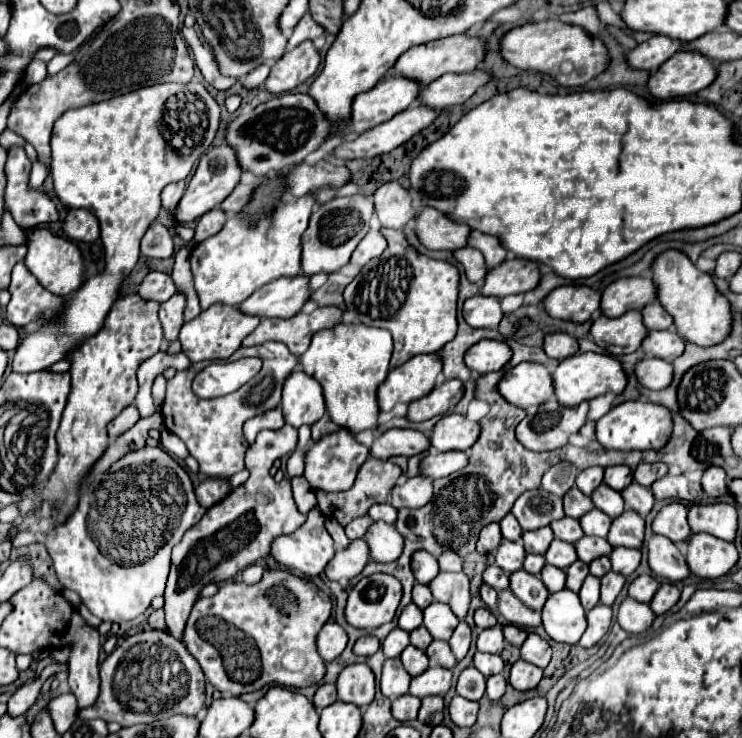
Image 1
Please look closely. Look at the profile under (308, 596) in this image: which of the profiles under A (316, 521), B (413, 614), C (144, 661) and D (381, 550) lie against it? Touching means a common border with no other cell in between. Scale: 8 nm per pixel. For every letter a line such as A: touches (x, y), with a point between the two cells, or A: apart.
A: touches (295, 573)
B: apart
C: touches (192, 655)
D: apart

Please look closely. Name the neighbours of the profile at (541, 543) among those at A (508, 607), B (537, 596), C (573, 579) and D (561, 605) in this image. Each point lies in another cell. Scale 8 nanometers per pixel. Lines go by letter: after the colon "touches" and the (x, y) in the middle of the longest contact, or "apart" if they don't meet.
A: apart
B: apart
C: apart
D: apart

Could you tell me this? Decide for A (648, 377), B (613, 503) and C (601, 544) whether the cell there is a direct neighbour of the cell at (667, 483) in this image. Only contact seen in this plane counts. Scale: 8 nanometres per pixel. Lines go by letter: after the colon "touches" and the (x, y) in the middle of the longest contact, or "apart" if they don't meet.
A: apart
B: apart
C: apart

